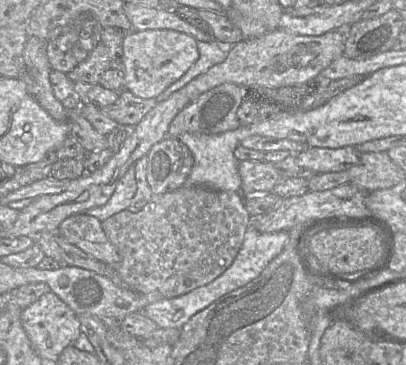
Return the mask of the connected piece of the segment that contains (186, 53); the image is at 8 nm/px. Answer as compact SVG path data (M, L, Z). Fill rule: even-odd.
M170 29L127 32L123 41L124 89L143 99L156 98L180 79L199 56L197 40L188 34Z

